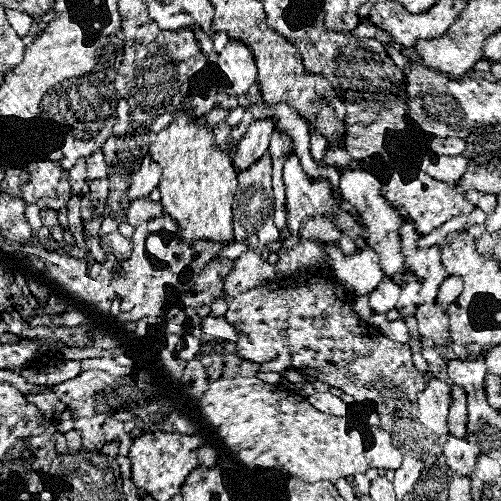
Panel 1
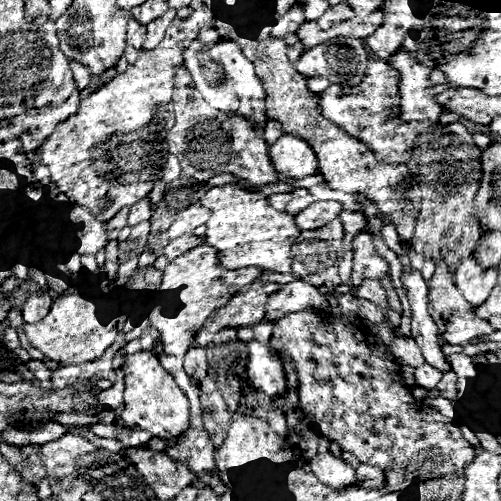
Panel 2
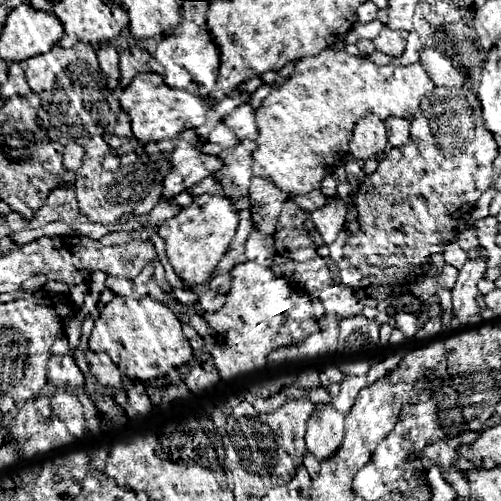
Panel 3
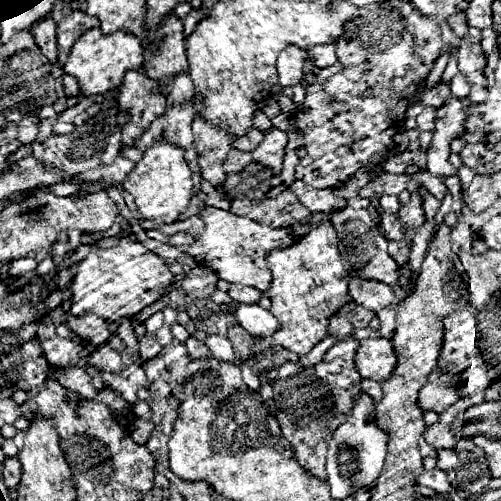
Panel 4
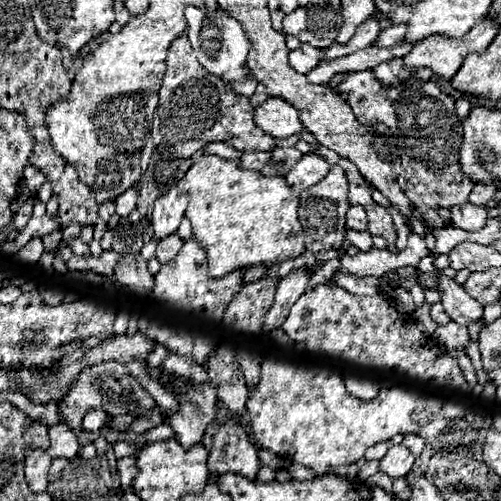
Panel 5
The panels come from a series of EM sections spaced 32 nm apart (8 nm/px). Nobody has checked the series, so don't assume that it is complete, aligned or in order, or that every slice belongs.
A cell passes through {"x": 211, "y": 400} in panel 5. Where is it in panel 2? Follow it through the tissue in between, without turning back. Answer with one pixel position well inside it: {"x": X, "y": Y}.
{"x": 167, "y": 479}

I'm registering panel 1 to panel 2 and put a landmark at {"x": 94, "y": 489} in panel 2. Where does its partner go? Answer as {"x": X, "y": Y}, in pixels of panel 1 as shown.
{"x": 113, "y": 414}

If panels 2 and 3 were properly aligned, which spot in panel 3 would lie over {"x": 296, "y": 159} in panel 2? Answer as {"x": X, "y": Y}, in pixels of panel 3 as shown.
{"x": 328, "y": 434}

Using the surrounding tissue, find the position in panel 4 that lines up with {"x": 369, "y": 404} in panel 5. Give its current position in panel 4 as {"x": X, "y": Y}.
{"x": 292, "y": 38}

